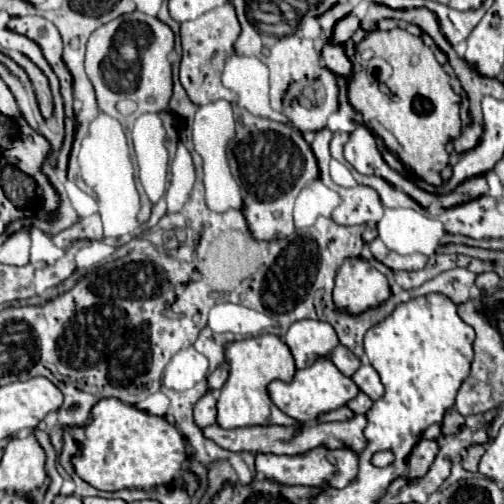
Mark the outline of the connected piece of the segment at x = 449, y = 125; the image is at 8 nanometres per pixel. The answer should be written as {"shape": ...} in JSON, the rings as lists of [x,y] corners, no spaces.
{"shape":[[[393,28],[387,32],[371,30],[365,40],[357,44],[359,54],[365,48],[369,48],[377,58],[383,58],[393,72],[389,80],[379,82],[377,78],[367,78],[365,66],[359,64],[359,68],[355,68],[349,76],[349,104],[405,166],[409,166],[425,182],[439,186],[443,182],[441,170],[449,162],[445,144],[461,132],[461,98],[453,92],[449,76],[435,60],[431,48],[423,44],[419,36],[413,36],[403,28]]]}

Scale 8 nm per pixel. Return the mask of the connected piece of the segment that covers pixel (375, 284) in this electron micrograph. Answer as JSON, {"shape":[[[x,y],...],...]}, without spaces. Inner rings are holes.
{"shape":[[[347,258],[337,272],[333,300],[351,314],[379,306],[391,294],[387,278],[363,258]]]}

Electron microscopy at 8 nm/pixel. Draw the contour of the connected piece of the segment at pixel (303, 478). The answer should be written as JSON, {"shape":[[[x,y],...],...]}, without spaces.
{"shape":[[[317,446],[313,450],[307,450],[305,454],[295,456],[277,456],[277,454],[255,454],[255,470],[261,472],[267,480],[275,480],[285,486],[319,486],[323,480],[327,480],[333,488],[345,488],[351,480],[355,480],[357,472],[357,458],[359,454],[351,448],[327,448]]]}

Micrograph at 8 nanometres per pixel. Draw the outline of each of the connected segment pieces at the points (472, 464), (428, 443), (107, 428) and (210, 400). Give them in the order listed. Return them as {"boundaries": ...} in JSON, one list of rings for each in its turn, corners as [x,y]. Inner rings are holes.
{"boundaries":[[[[475,444],[475,446],[471,446],[471,448],[467,448],[467,450],[463,452],[463,460],[461,460],[461,464],[463,464],[467,470],[477,472],[477,462],[479,462],[479,456],[483,456],[483,446]]],[[[425,438],[419,440],[419,444],[413,448],[411,458],[407,462],[407,476],[411,476],[411,478],[423,476],[423,472],[427,472],[427,468],[431,466],[437,452],[439,452],[437,440],[425,440]]],[[[105,398],[95,404],[91,424],[85,426],[85,440],[79,444],[79,454],[73,458],[77,474],[99,490],[151,490],[155,486],[181,480],[189,496],[193,496],[199,488],[199,480],[189,468],[185,468],[187,462],[185,438],[173,424],[115,398]]],[[[207,392],[195,404],[193,416],[195,416],[195,424],[199,424],[199,428],[205,428],[207,424],[215,424],[215,418],[217,418],[217,398],[211,392]]]]}

